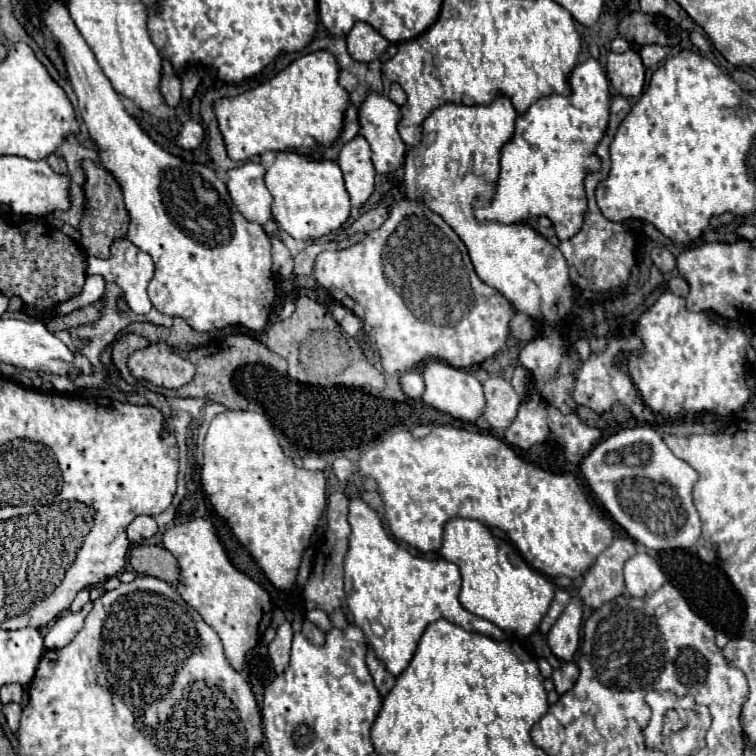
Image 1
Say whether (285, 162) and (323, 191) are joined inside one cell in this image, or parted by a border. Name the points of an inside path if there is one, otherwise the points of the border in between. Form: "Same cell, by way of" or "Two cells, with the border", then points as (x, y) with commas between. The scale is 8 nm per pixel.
Same cell, by way of (304, 172), (311, 180)

